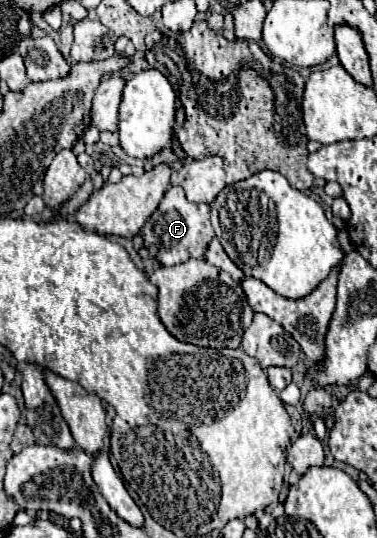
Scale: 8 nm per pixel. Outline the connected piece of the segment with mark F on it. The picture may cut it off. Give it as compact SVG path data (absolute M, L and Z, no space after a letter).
M171 186L153 216L141 228L145 248L163 266L175 266L191 258L205 258L205 250L215 236L213 226L209 222L209 212L209 204L193 204L185 198L181 186Z

